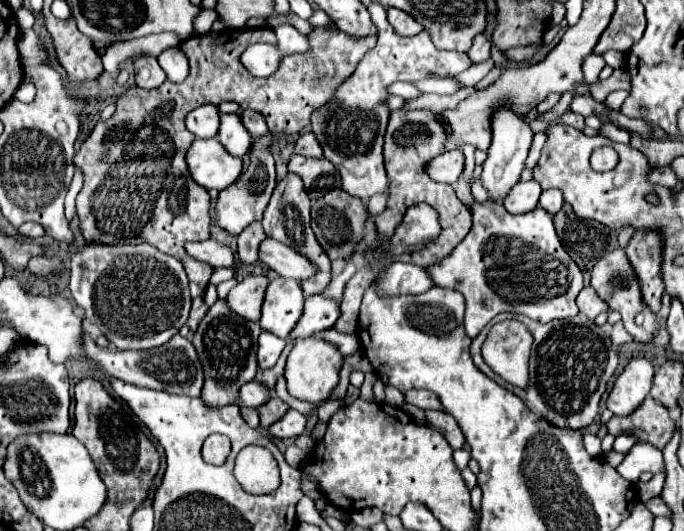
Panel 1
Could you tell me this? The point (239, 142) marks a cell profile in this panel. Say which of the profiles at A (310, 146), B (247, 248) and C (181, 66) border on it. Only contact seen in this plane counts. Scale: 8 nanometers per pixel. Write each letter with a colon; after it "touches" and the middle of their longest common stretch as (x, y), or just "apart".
A: apart
B: apart
C: apart

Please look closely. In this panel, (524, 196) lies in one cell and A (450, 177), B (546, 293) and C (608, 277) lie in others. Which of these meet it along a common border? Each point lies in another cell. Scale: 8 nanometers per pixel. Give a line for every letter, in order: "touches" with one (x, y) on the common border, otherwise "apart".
A: apart
B: touches (515, 213)
C: apart

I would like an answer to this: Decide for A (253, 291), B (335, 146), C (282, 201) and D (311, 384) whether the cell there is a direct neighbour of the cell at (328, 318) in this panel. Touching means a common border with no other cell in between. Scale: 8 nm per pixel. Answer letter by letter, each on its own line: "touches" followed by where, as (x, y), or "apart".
A: apart
B: apart
C: touches (314, 294)
D: touches (305, 337)

